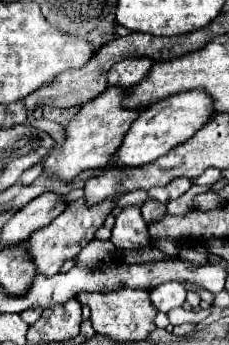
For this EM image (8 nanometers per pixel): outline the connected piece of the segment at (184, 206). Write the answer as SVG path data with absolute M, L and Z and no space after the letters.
M193 184L191 188L181 197L171 200L166 204L167 213L170 215L185 215L191 209L193 209L193 200L195 195L208 192L212 190L213 185L195 185Z

